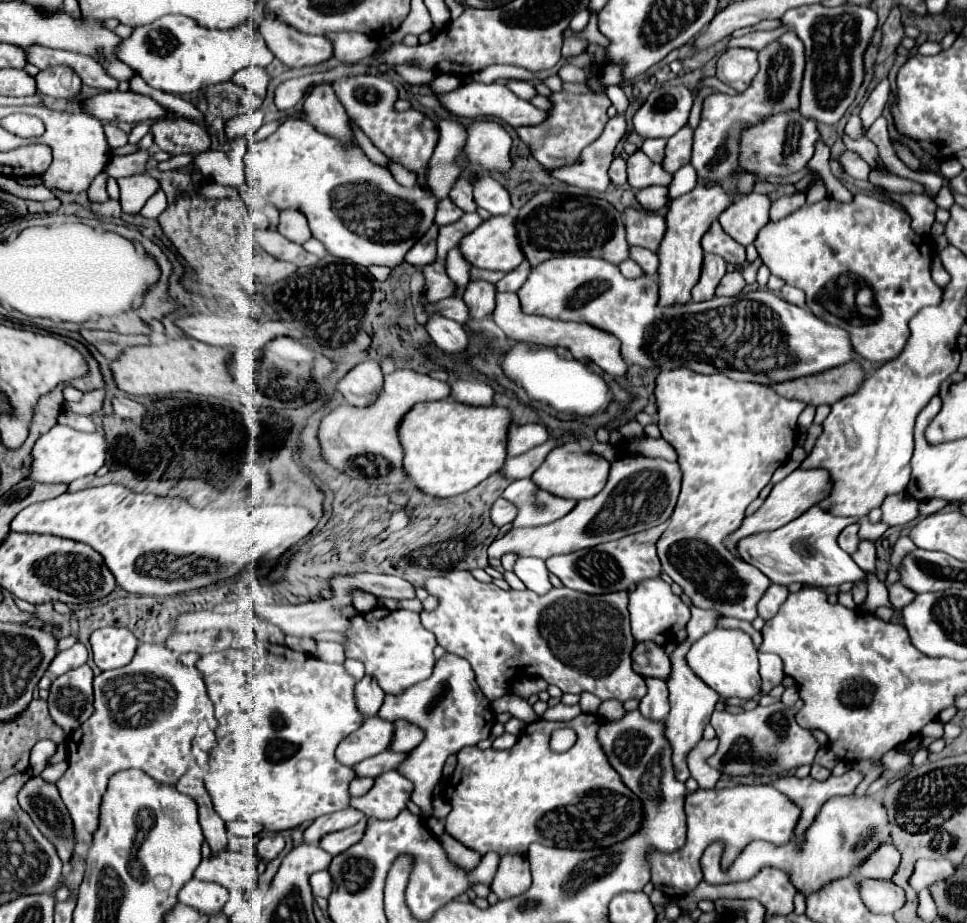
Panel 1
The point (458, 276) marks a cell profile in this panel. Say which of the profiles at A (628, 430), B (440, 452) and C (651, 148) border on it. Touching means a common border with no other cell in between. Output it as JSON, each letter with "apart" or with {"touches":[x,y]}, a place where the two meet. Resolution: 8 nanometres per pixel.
{"A":"apart","B":"apart","C":"apart"}

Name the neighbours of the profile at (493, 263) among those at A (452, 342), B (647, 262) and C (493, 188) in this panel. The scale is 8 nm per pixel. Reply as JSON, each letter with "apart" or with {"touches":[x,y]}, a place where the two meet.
{"A":"apart","B":"apart","C":{"touches":[500,214]}}

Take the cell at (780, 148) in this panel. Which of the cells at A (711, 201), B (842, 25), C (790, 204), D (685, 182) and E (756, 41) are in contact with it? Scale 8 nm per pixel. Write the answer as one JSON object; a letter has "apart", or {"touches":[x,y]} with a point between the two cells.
{"A":{"touches":[752,126]},"B":{"touches":[807,118]},"C":"apart","D":"apart","E":"apart"}

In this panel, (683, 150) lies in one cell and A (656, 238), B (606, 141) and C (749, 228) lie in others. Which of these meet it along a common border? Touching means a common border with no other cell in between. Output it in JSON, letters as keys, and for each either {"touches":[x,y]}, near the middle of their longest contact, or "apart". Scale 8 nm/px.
{"A":"apart","B":"apart","C":"apart"}

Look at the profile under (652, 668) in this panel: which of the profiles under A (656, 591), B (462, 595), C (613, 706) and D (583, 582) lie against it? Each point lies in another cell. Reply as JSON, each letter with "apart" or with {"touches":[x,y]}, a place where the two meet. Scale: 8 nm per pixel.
{"A":{"touches":[651,641]},"B":{"touches":[637,671]},"C":"apart","D":"apart"}

